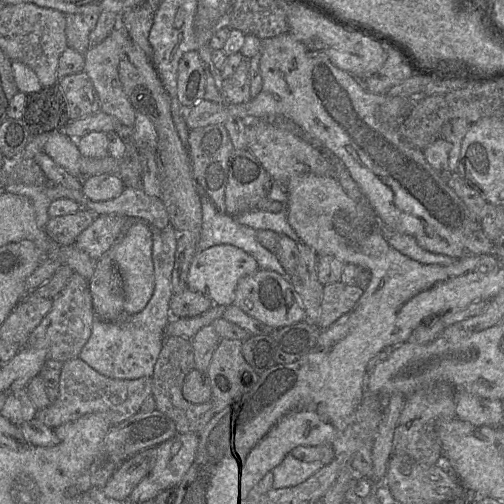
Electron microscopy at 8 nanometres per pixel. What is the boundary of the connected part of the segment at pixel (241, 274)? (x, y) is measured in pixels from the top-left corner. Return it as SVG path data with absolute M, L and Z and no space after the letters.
M230 244L215 245L206 250L197 252L186 278L186 287L206 295L214 305L227 307L234 301L238 282L259 269L255 257Z

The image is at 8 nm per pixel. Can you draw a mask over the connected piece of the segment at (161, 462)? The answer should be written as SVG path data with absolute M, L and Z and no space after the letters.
M176 434L151 447L157 447L157 459L146 476L160 486L160 492L175 489L191 467L198 448L198 435Z

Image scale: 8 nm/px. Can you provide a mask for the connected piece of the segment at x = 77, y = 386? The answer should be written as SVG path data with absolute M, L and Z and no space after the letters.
M75 357L62 363L57 388L58 397L55 402L38 410L34 416L45 426L55 429L61 424L75 421L91 413L101 414L113 425L139 411L143 401L151 394L152 378L148 376L136 379L109 378L92 369L84 360Z

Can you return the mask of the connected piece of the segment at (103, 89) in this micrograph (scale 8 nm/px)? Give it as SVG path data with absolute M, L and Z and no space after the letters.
M124 15L118 20L118 25L99 44L92 46L83 56L85 60L83 71L91 80L97 94L100 110L116 118L122 125L133 128L136 110L126 96L119 80L118 68L122 54L130 43L124 28Z

